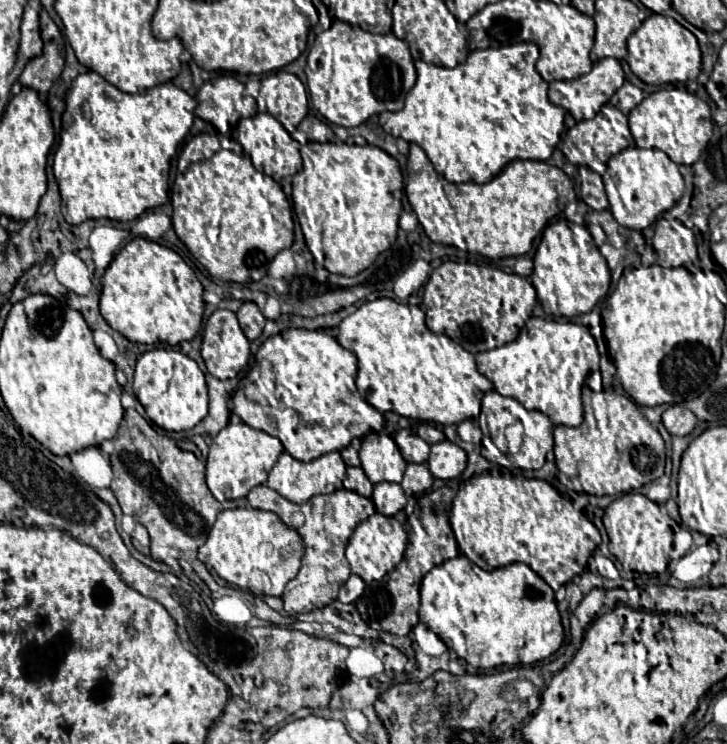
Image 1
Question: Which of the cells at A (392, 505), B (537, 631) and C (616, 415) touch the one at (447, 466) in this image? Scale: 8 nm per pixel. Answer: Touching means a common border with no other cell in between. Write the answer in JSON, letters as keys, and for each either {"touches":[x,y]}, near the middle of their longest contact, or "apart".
{"A":"apart","B":"apart","C":"apart"}

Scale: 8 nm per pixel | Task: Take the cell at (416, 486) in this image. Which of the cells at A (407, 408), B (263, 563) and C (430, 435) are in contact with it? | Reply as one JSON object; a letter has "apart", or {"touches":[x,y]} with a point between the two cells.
{"A":"apart","B":"apart","C":"apart"}

